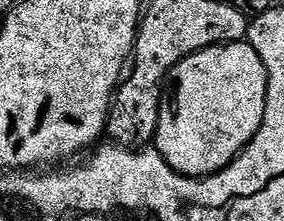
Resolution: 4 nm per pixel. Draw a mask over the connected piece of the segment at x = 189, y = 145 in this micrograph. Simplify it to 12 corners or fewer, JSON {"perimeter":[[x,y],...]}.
{"perimeter":[[247,42],[182,58],[154,147],[212,176],[252,141],[268,75]]}

